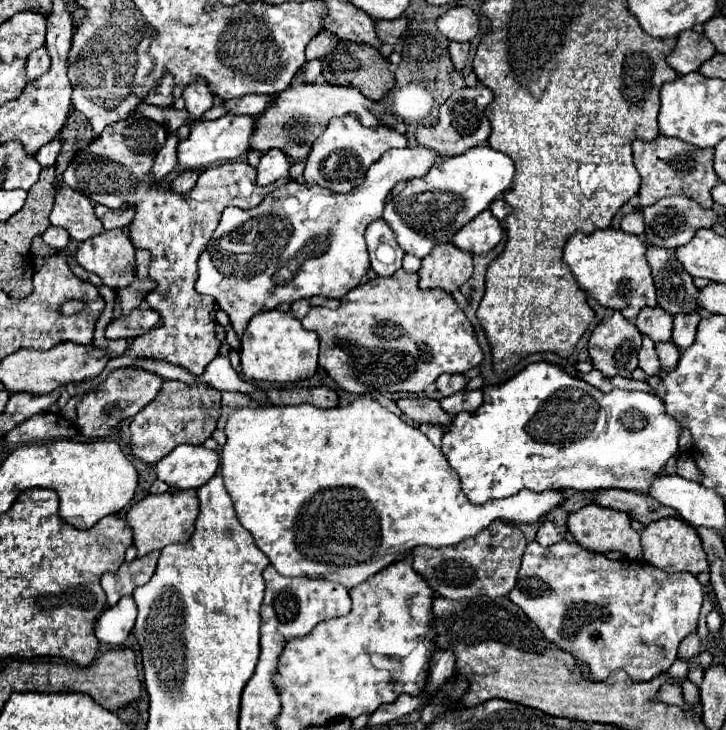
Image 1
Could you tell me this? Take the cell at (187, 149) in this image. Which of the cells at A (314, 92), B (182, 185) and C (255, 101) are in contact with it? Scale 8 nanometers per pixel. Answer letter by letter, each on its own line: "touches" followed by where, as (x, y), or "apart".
A: touches (253, 133)
B: touches (192, 168)
C: touches (241, 114)

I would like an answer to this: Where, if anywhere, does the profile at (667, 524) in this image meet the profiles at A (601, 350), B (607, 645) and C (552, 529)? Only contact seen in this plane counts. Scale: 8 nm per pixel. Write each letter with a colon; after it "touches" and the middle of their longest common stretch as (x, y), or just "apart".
A: apart
B: touches (665, 570)
C: apart

